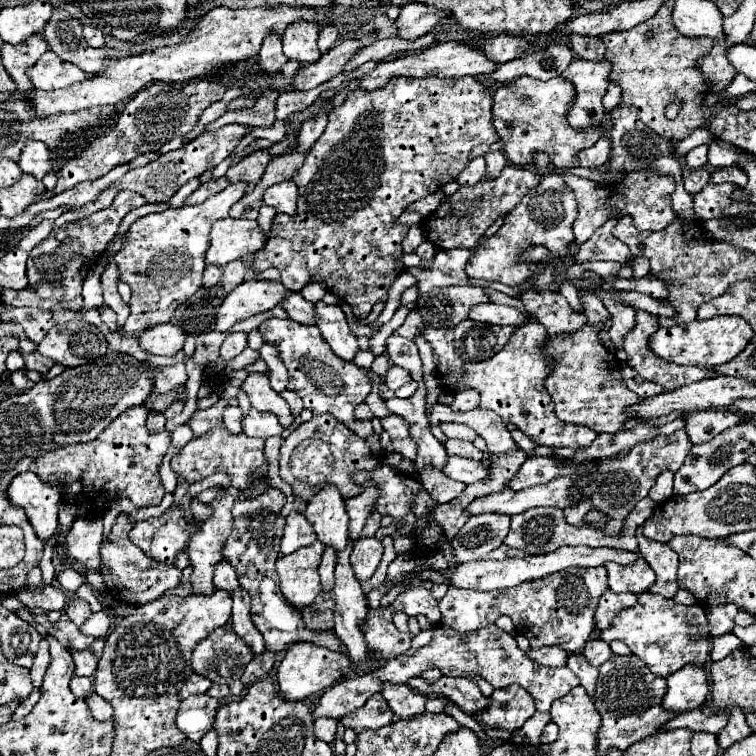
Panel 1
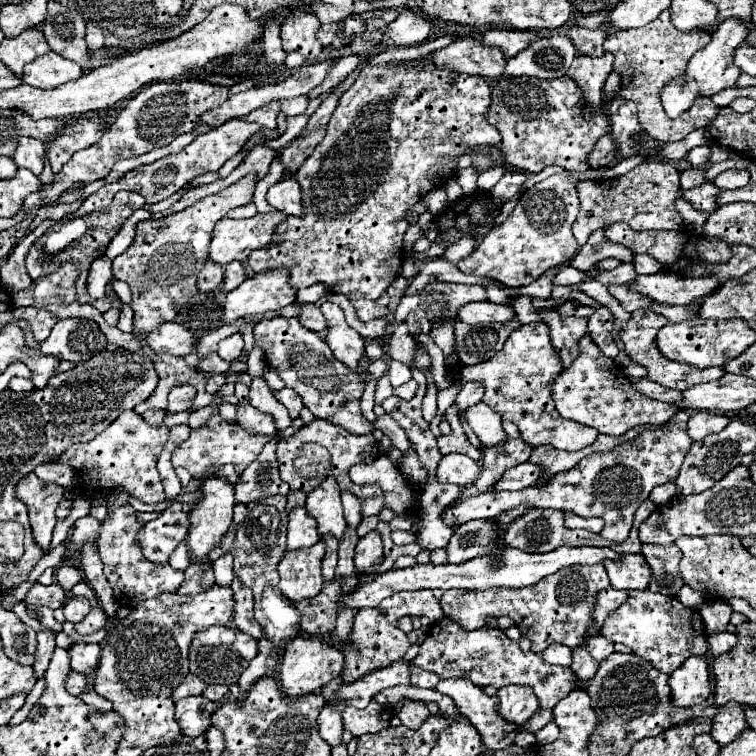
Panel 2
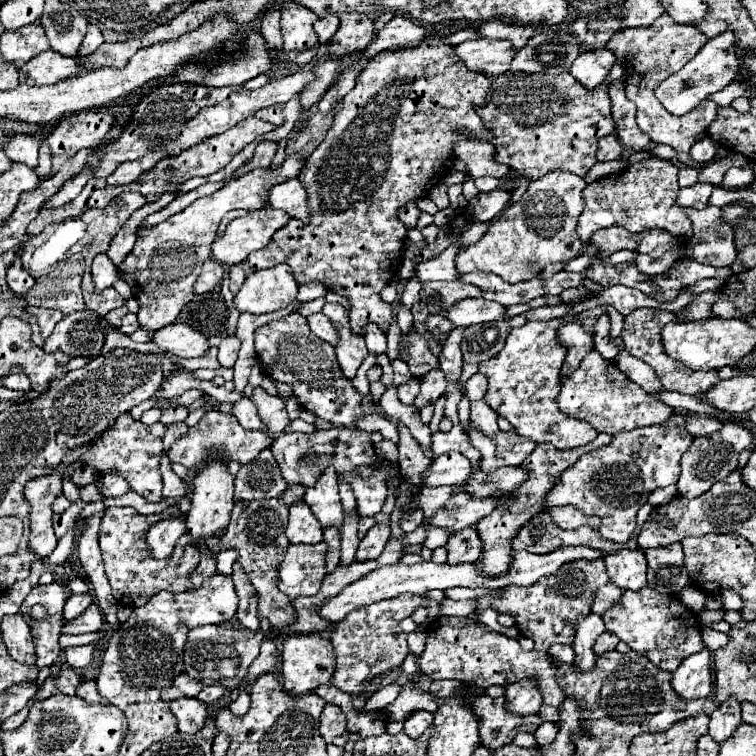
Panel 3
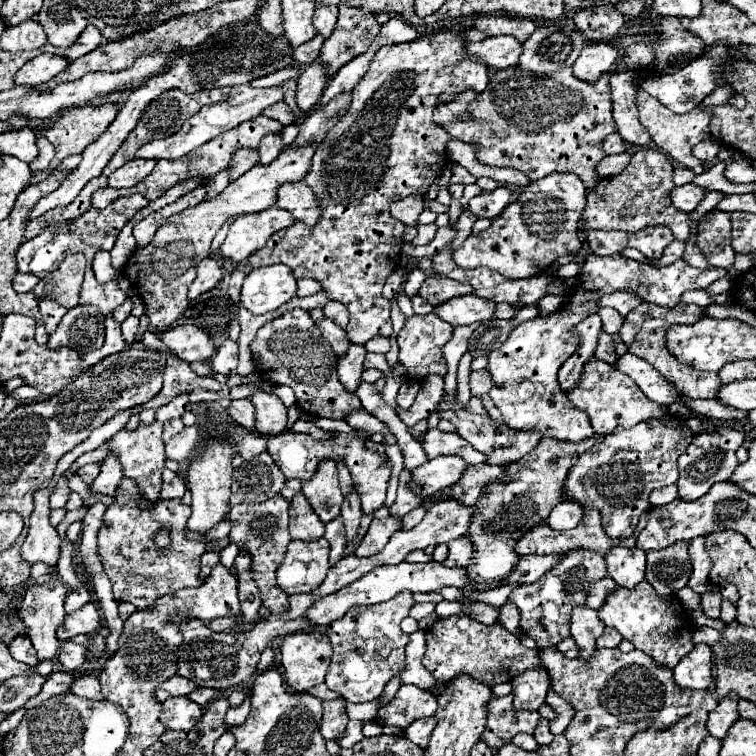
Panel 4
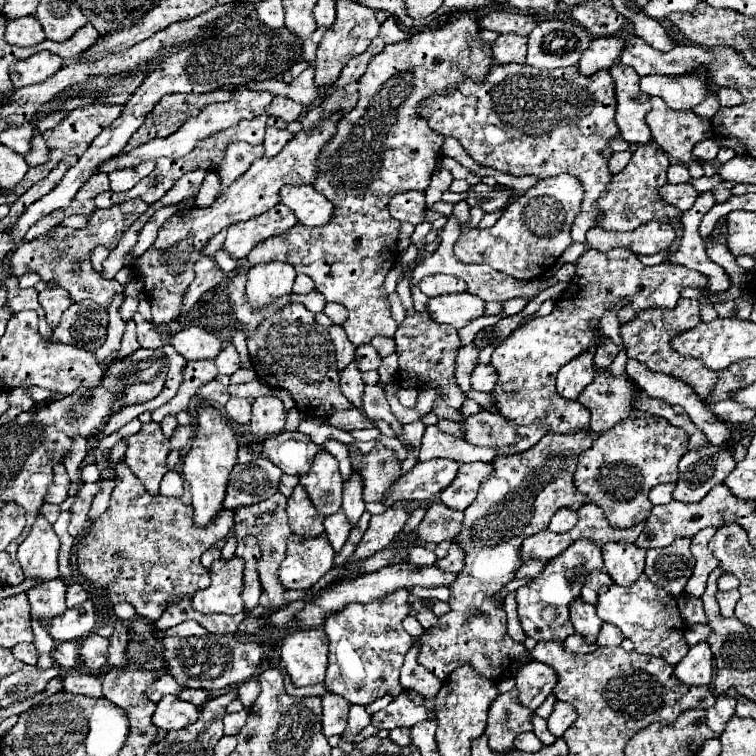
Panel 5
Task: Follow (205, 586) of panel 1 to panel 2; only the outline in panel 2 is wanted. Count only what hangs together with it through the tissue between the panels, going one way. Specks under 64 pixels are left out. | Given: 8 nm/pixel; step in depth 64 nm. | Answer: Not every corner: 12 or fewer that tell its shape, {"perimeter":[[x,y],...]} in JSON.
{"perimeter":[[214,474],[188,514],[196,560],[230,528],[234,486]]}

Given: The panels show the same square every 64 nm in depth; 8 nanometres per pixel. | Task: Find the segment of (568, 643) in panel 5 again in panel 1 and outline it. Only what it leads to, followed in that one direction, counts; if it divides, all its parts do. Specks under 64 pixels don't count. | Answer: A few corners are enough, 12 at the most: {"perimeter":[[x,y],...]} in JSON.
{"perimeter":[[558,646],[530,650],[544,666],[566,666],[568,652]]}

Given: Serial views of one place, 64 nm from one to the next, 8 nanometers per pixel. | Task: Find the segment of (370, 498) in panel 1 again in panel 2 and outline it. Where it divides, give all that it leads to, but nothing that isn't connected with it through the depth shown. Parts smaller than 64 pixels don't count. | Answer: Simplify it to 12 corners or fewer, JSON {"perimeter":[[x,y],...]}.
{"perimeter":[[342,490],[344,518],[348,526],[362,522],[360,500]]}

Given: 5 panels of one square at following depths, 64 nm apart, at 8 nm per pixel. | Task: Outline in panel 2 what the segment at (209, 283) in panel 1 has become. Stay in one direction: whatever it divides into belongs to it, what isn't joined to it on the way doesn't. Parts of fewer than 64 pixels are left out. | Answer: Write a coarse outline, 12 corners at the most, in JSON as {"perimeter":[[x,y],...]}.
{"perimeter":[[206,262],[198,274],[198,290],[210,292],[224,280],[224,268]]}

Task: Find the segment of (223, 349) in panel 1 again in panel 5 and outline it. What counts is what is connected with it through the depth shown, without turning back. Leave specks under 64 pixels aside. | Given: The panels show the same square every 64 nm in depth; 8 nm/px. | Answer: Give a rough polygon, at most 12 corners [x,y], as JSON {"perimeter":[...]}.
{"perimeter":[[228,344],[216,358],[220,374],[234,374],[240,368],[238,352]]}

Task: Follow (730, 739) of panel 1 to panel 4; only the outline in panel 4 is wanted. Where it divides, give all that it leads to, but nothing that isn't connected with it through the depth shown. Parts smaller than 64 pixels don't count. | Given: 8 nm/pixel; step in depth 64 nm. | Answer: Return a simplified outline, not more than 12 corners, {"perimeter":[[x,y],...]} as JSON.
{"perimeter":[[726,696],[708,714],[708,730],[724,738],[738,720],[736,700]]}

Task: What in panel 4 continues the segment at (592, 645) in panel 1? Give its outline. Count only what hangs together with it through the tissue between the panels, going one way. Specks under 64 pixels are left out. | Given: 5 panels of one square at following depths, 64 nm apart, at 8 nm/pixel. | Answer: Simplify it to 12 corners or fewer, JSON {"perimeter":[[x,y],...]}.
{"perimeter":[[606,628],[598,648],[616,648],[622,640],[618,630]]}

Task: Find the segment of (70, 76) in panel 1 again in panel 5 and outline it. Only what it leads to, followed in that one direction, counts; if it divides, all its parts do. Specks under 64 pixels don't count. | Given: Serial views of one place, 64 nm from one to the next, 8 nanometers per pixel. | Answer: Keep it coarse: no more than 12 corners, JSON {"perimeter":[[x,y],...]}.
{"perimeter":[[50,52],[10,66],[14,88],[44,82],[62,68],[62,58]]}

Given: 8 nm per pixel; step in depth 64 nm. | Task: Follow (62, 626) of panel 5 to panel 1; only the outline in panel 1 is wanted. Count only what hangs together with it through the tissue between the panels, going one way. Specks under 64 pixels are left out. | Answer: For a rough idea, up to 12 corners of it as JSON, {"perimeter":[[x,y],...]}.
{"perimeter":[[104,610],[90,614],[82,634],[106,638],[110,618]]}

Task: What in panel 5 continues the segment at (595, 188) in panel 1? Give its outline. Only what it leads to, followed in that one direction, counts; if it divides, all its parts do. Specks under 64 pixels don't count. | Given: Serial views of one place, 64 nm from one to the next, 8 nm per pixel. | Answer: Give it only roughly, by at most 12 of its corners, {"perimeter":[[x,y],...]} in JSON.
{"perimeter":[[638,146],[598,200],[600,226],[624,232],[682,216],[658,198],[670,160]]}

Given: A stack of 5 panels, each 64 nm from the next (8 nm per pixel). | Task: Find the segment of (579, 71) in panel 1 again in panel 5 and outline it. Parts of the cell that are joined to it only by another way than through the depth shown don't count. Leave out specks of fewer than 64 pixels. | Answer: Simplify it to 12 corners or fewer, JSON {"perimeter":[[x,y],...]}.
{"perimeter":[[594,38],[578,62],[590,76],[618,62],[626,40]]}

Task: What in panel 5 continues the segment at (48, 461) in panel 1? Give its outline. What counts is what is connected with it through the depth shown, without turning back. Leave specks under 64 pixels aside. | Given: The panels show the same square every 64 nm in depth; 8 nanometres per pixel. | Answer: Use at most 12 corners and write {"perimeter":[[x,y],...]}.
{"perimeter":[[160,424],[128,438],[126,464],[150,494],[168,472]]}

